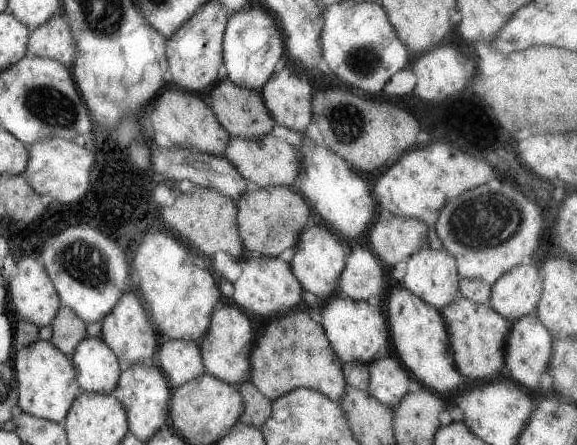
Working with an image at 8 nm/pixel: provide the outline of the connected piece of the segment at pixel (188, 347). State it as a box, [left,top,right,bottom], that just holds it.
[158,340,206,389]

